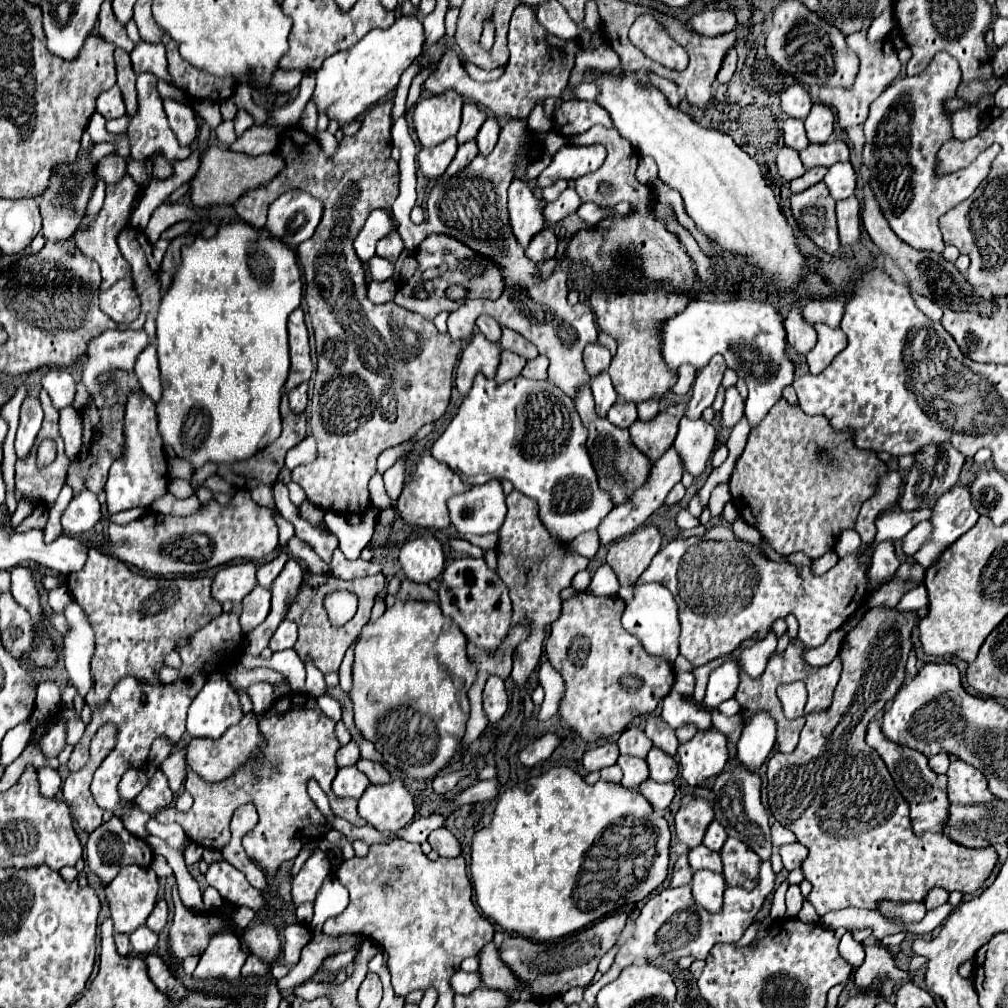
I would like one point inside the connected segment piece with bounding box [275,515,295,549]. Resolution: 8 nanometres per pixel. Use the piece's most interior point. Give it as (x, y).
(285, 530)

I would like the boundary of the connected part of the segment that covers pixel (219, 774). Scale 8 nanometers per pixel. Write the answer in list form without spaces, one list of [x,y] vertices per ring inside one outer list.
[[[247,713],[235,727],[229,727],[225,731],[225,735],[217,741],[213,739],[191,739],[185,747],[185,759],[189,769],[193,769],[197,775],[201,775],[207,781],[223,781],[225,777],[229,777],[235,769],[239,769],[253,751],[257,751],[263,745],[263,737],[259,733],[257,727],[257,719],[253,713]]]

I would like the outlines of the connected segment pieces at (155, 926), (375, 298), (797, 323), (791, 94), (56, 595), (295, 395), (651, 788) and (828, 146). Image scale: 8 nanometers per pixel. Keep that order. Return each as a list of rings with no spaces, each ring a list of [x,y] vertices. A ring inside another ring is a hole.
[[[165,899],[157,901],[153,913],[151,913],[149,919],[147,919],[147,927],[149,927],[151,931],[155,931],[155,933],[161,933],[163,927],[167,925],[167,911],[169,911],[169,909],[167,909],[167,901],[165,901]]]
[[[387,279],[387,281],[383,281],[383,283],[371,281],[371,283],[367,285],[367,297],[369,297],[373,303],[393,301],[395,291],[397,291],[397,281],[395,281],[395,279]]]
[[[791,307],[791,311],[787,313],[785,317],[785,329],[787,329],[787,339],[789,339],[789,345],[805,355],[811,345],[815,345],[815,339],[817,339],[817,333],[813,329],[813,325],[807,325],[803,315],[801,315],[801,309],[799,307]]]
[[[791,85],[781,93],[781,109],[789,117],[795,117],[795,119],[803,121],[809,115],[811,105],[813,105],[813,101],[801,85]]]
[[[57,587],[57,589],[51,589],[51,591],[49,591],[47,601],[49,601],[49,607],[51,607],[53,611],[63,613],[65,605],[67,605],[67,603],[71,603],[73,599],[71,599],[71,595],[69,595],[69,591],[67,591],[65,587]]]
[[[301,383],[293,391],[289,391],[289,407],[293,413],[303,413],[307,407],[307,383]]]
[[[647,779],[645,783],[641,783],[639,791],[655,807],[655,811],[665,811],[675,797],[675,785],[673,783],[655,783],[653,779]]]
[[[833,139],[833,141],[827,141],[827,143],[821,143],[821,145],[809,145],[807,149],[803,149],[801,153],[801,161],[807,169],[811,167],[831,167],[833,163],[839,163],[839,161],[849,161],[849,147],[839,141],[839,139]]]

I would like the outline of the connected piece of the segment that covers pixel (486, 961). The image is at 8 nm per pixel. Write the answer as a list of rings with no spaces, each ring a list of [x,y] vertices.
[[[487,943],[483,951],[479,951],[479,975],[485,987],[491,989],[505,989],[505,987],[519,987],[519,981],[511,973],[511,969],[499,959],[499,951],[493,943]]]

